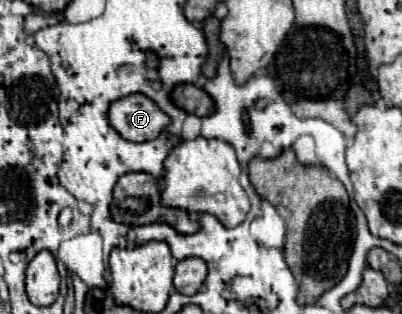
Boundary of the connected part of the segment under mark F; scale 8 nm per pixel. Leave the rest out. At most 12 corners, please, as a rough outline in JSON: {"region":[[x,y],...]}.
{"region":[[145,94],[111,104],[125,140],[157,138],[171,118]]}

